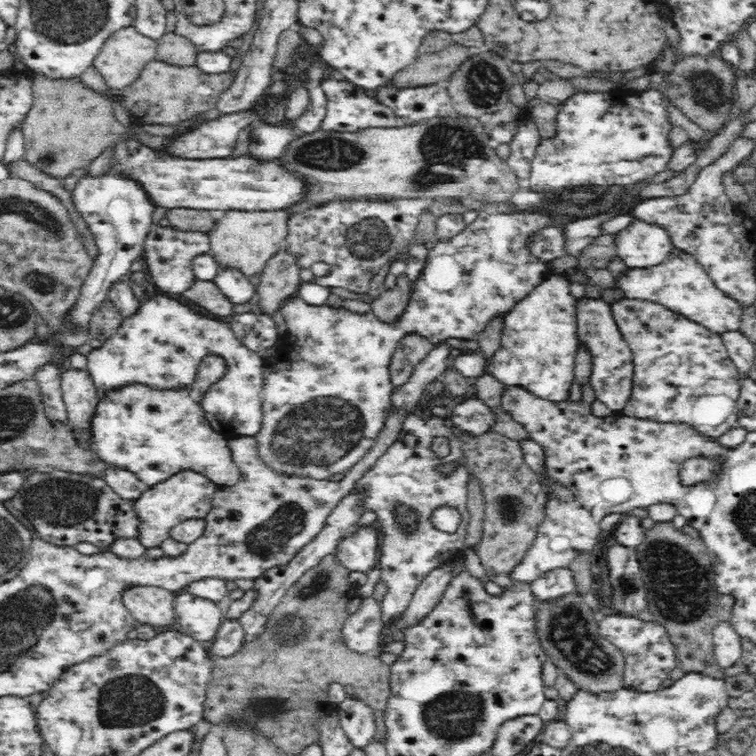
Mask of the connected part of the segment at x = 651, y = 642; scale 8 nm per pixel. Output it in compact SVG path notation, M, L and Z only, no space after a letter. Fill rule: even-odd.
M608 616L597 622L599 635L611 642L623 652L625 662L622 668L622 684L624 688L635 691L655 691L663 680L677 667L673 643L670 642L666 629L655 622L643 622L637 618L624 616Z

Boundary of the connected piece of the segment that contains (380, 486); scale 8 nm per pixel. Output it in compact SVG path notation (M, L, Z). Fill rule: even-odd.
M414 414L403 421L403 431L399 434L398 440L394 442L392 446L379 458L376 462L376 466L373 469L366 472L365 477L358 481L355 488L361 488L362 486L370 486L373 489L372 500L369 502L369 508L377 512L376 522L380 523L381 533L384 534L384 540L381 542L381 556L379 558L378 565L381 567L381 578L387 584L387 593L381 600L382 607L382 624L383 641L381 646L385 647L393 641L401 639L401 632L406 628L402 625L406 622L406 610L409 609L409 604L413 600L414 593L417 592L418 586L424 580L427 575L434 568L438 568L442 562L446 562L446 558L452 551L462 551L465 546L465 536L467 533L467 524L469 523L469 512L467 509L467 500L469 497L469 481L470 474L467 470L467 464L465 464L465 454L461 449L461 441L452 431L452 424L447 417L435 417L430 414L428 417ZM405 433L413 433L417 437L417 445L410 449L404 444L403 437ZM436 436L446 436L450 440L450 453L443 458L436 456L432 451L432 440ZM452 460L460 460L463 464L460 464L456 468L456 472L446 478L446 476L440 476L434 468L442 462L452 462ZM441 506L453 506L462 515L462 520L456 532L442 532L439 531L432 521L430 515Z

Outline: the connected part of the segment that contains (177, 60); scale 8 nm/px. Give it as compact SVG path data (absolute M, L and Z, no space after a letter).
M173 31L161 36L157 43L156 59L178 65L196 64L200 50L189 38Z

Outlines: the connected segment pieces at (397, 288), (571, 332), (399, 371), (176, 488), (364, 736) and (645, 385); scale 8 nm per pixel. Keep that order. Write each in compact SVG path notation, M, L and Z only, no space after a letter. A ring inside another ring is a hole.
M402 272L402 274L397 275L396 284L390 289L386 288L386 291L382 292L371 303L371 310L386 323L396 321L396 318L408 306L412 289L413 281L405 272Z
M554 275L537 286L503 319L501 344L490 358L487 373L506 386L522 389L536 398L568 400L580 350L575 333L576 300L570 295L570 282L564 275Z
M417 334L405 336L399 342L396 352L392 354L390 375L394 387L406 384L414 374L416 366L434 350L435 346Z
M194 470L179 471L170 478L149 487L140 497L132 501L135 516L138 517L136 540L144 549L156 548L171 536L180 522L188 519L205 519L213 512L213 504L216 502L216 494L220 488L221 486L211 478Z
M350 696L338 705L340 726L355 749L371 748L376 744L377 720L368 703Z
M625 296L608 305L633 357L631 396L621 416L688 425L714 440L739 427L737 398L744 375L730 359L720 335L651 300Z

